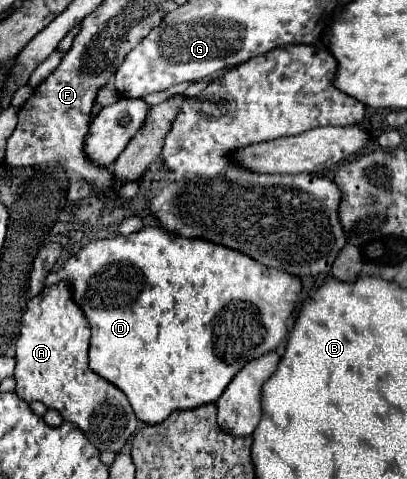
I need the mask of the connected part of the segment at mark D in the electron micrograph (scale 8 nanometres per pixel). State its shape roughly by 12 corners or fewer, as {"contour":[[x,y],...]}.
{"contour":[[165,227],[57,273],[151,425],[281,345],[291,273]]}

